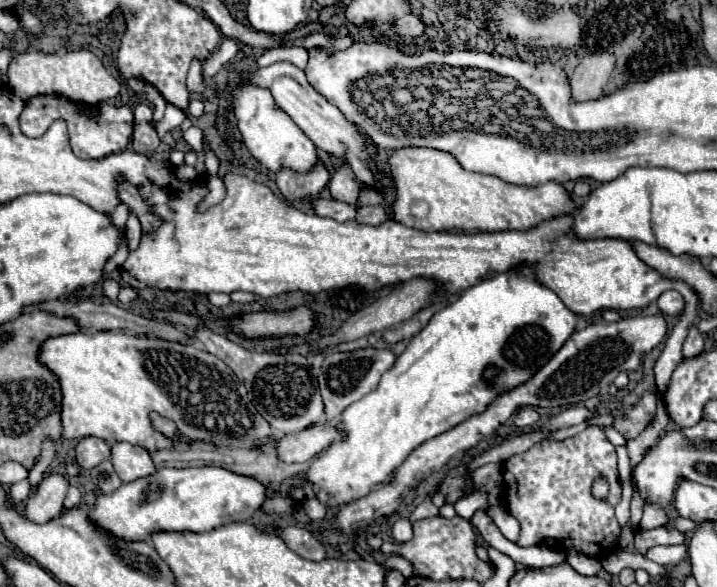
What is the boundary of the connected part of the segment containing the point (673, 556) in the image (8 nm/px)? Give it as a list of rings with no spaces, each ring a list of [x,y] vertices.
[[[674,545],[674,547],[654,547],[648,551],[648,559],[660,563],[660,565],[676,565],[688,555],[686,545]]]

